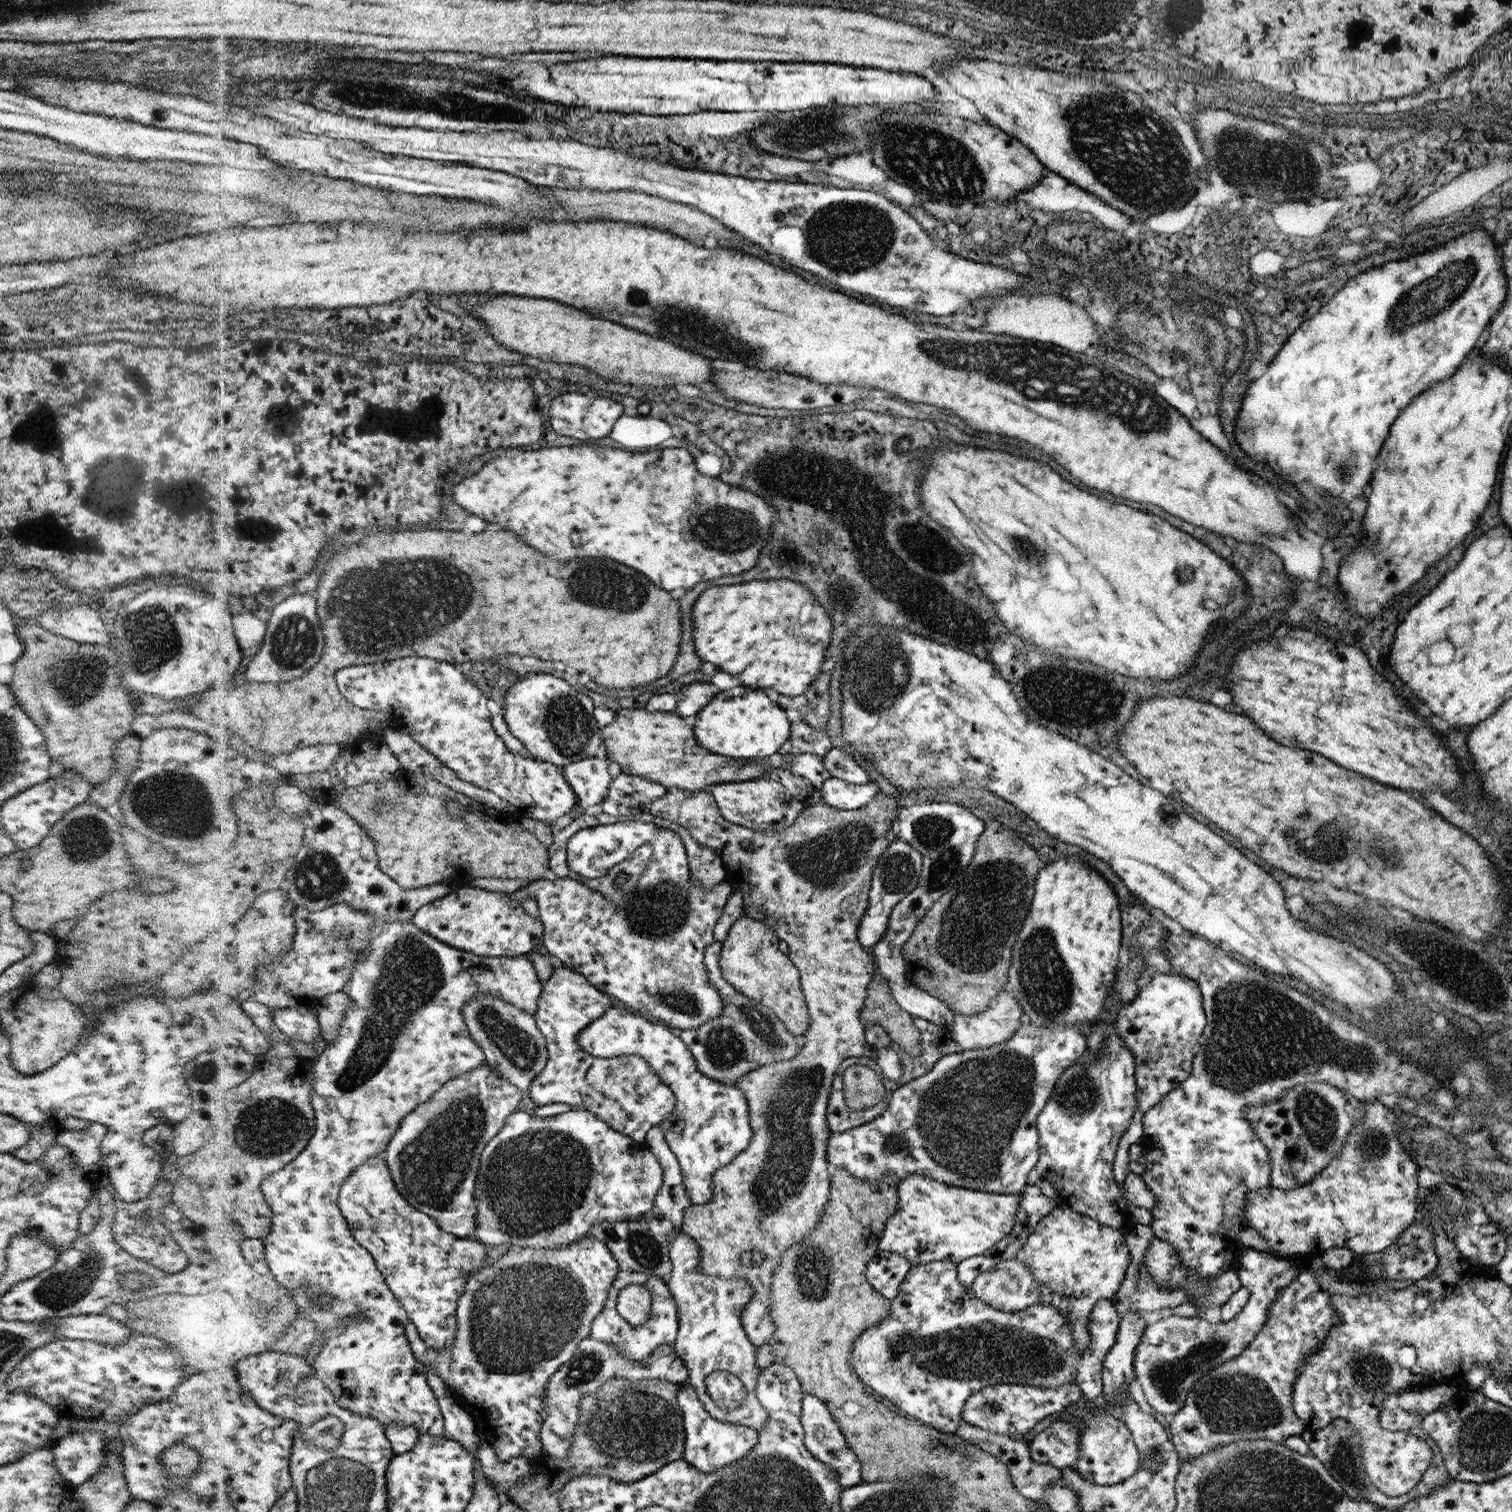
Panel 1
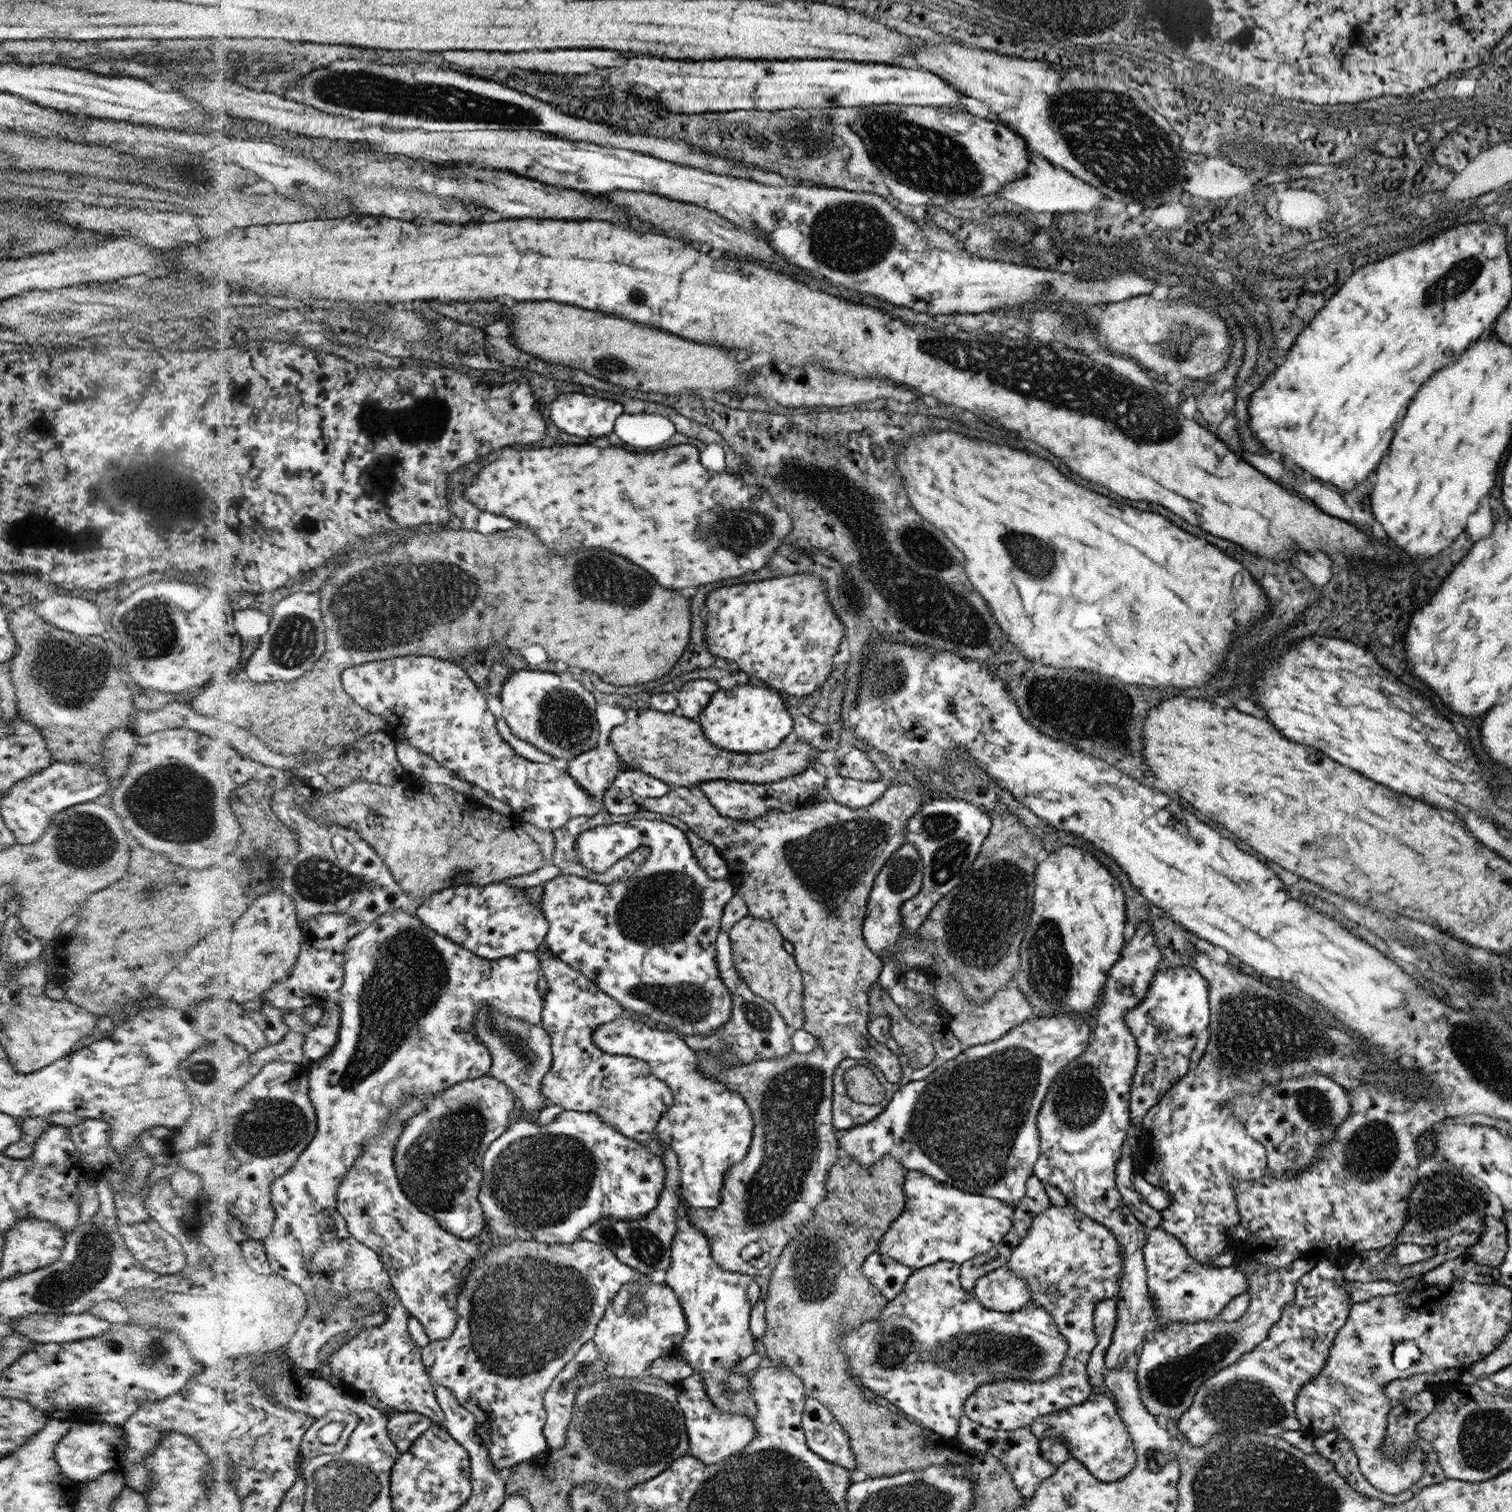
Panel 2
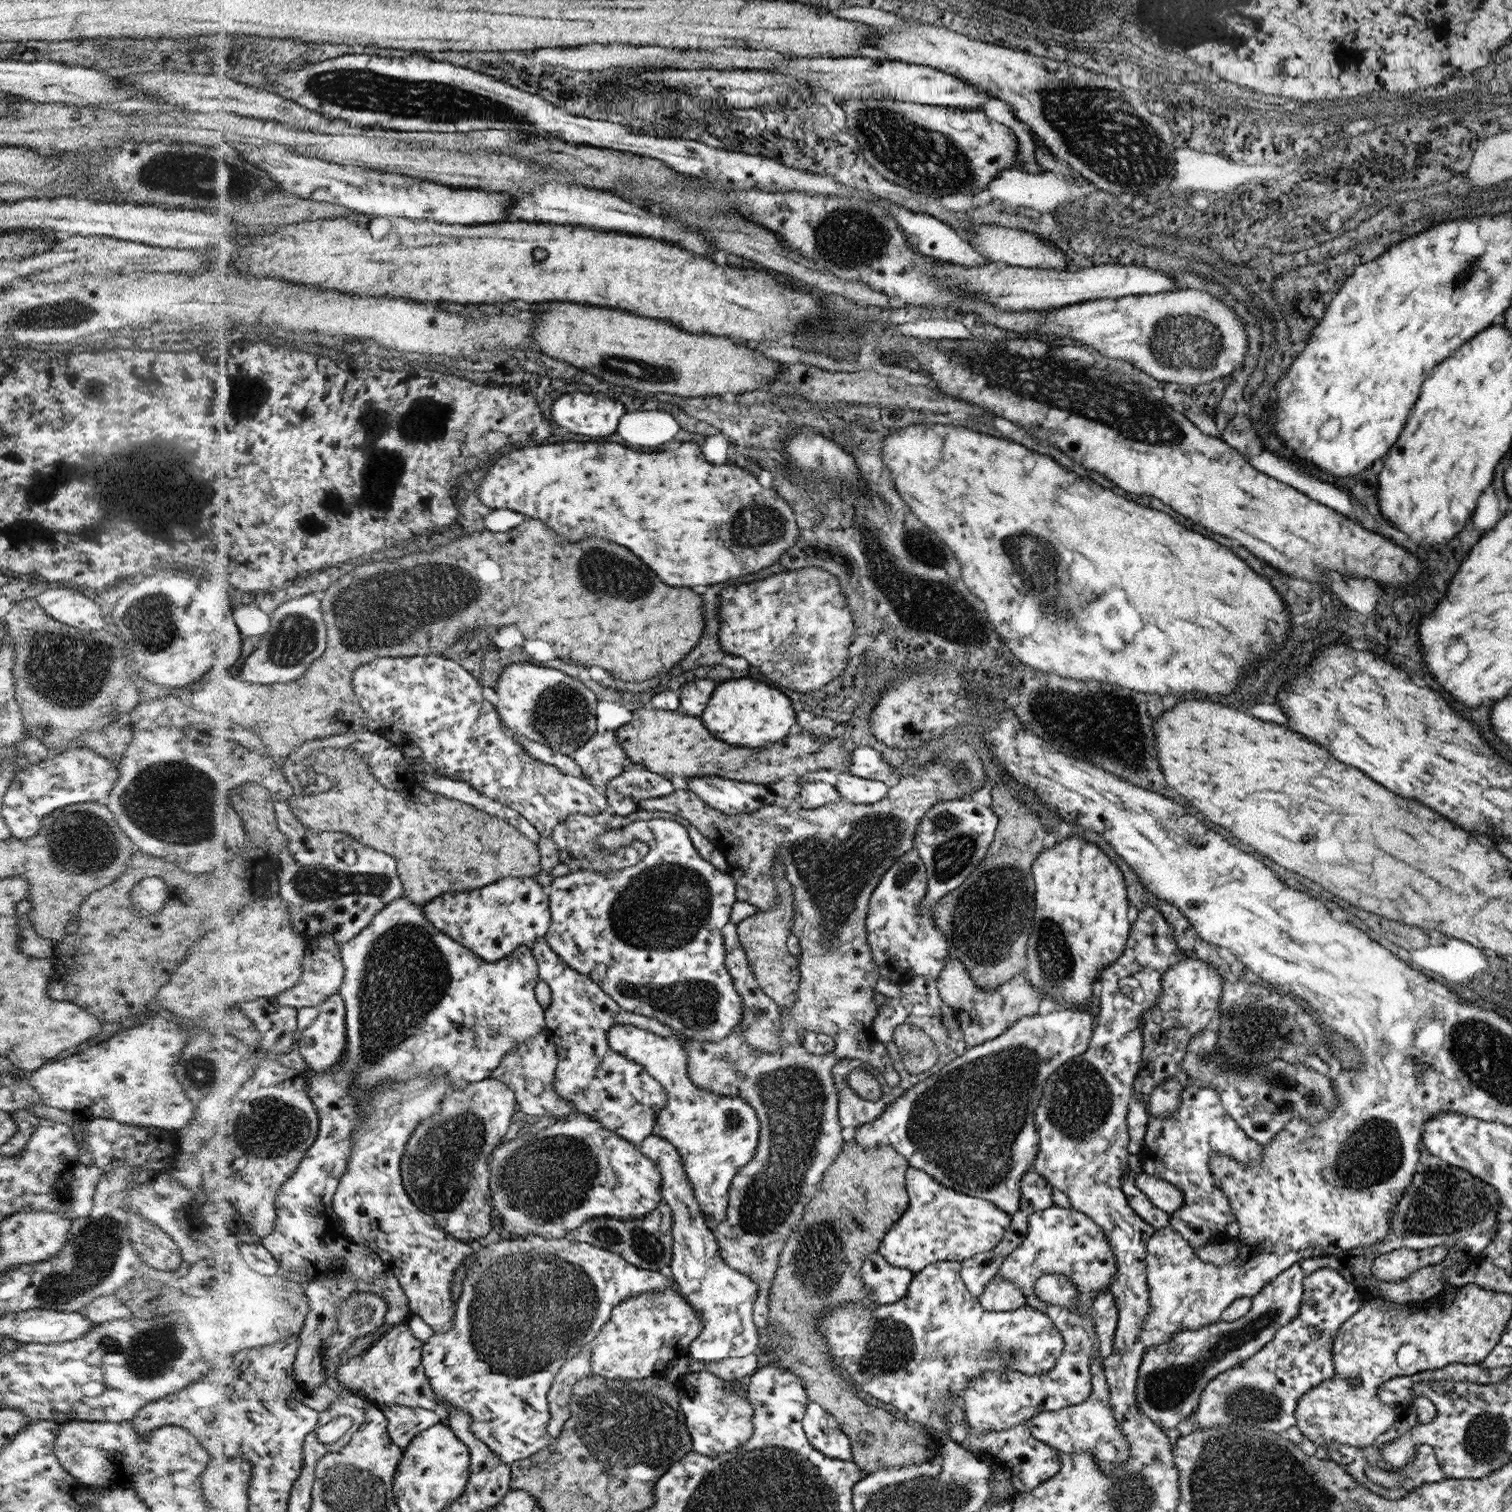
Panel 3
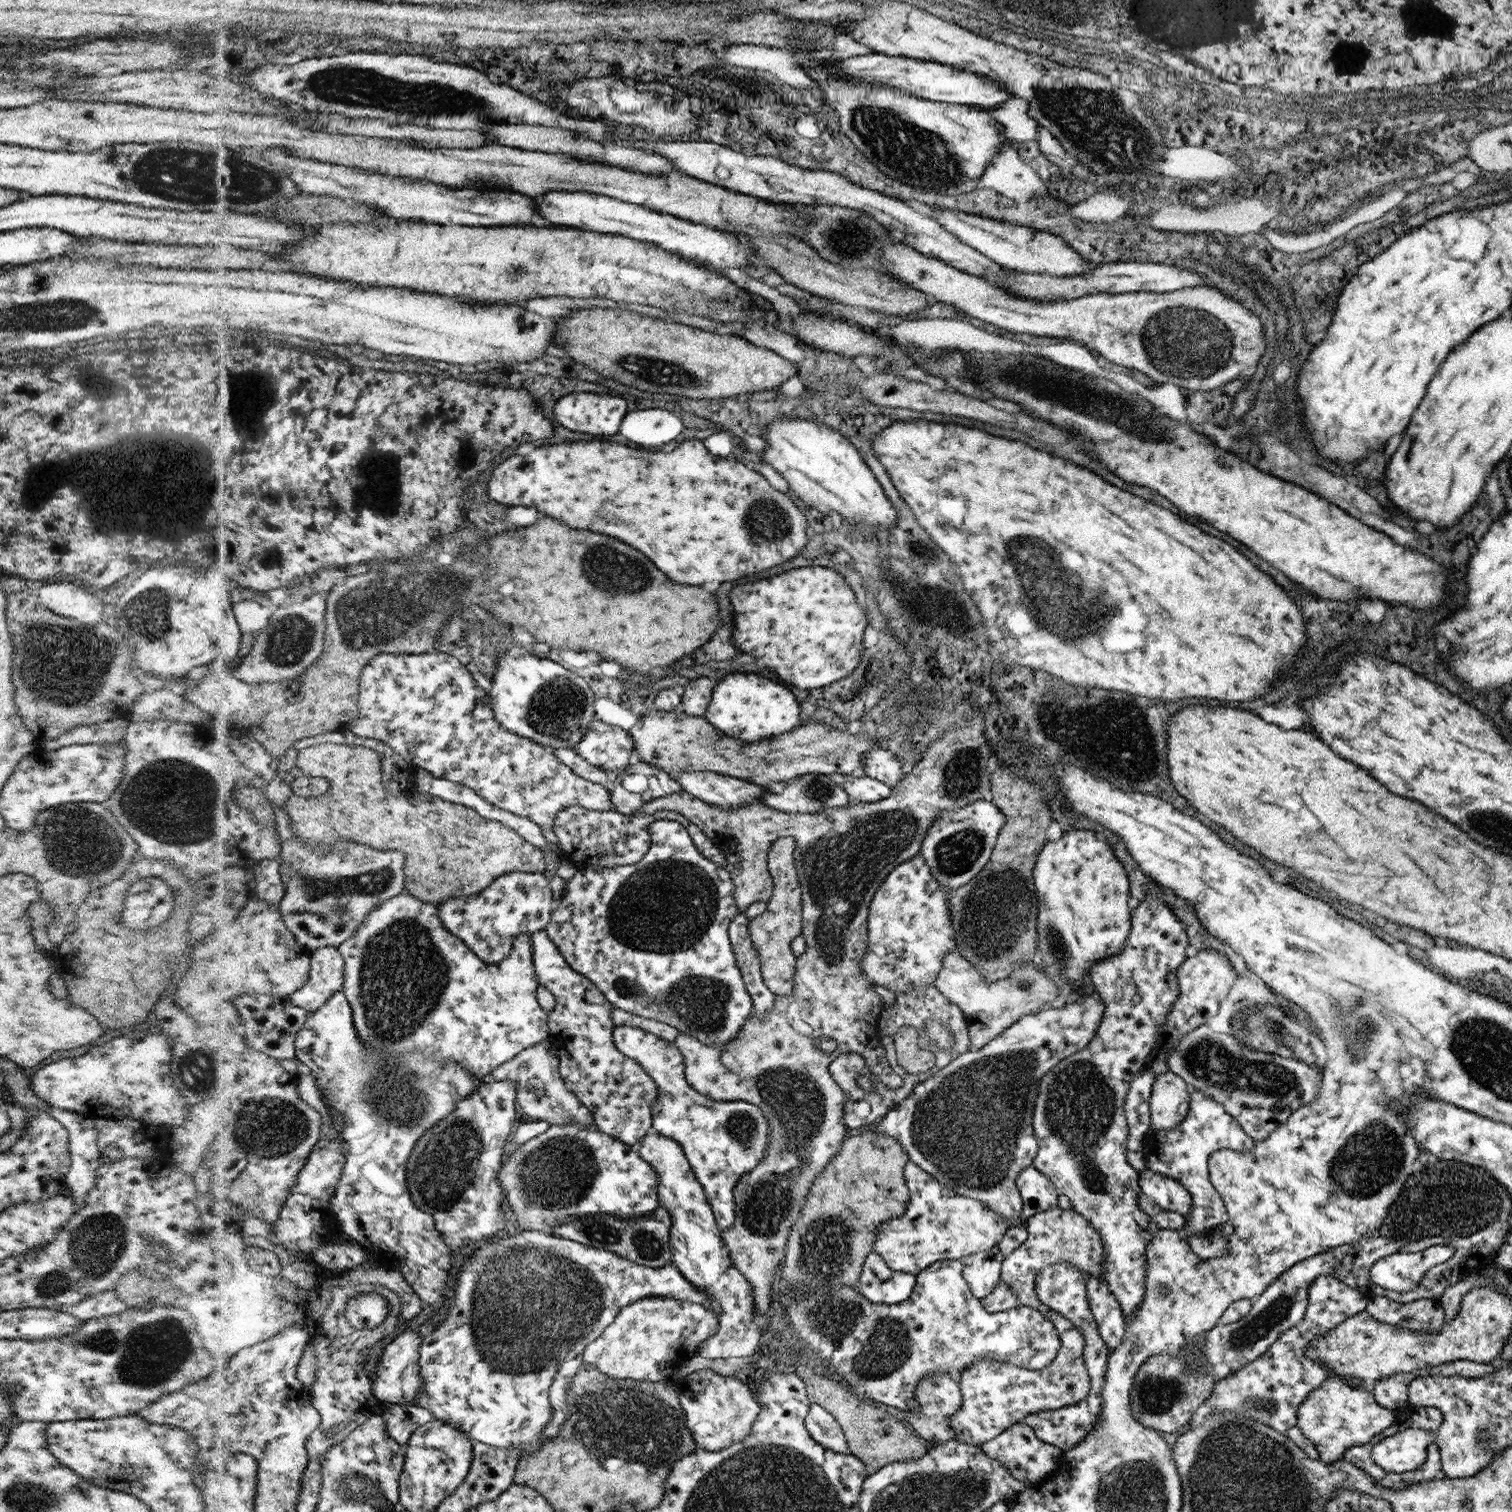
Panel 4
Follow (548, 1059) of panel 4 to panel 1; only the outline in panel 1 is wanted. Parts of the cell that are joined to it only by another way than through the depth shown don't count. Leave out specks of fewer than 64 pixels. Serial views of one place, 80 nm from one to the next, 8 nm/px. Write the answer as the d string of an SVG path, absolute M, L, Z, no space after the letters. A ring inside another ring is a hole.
M475 993L462 1008L463 1020L470 1036L486 1057L487 1064L506 1081L529 1094L529 1083L545 1066L546 1046L534 1018L515 1005L503 1004L501 999L485 993Z

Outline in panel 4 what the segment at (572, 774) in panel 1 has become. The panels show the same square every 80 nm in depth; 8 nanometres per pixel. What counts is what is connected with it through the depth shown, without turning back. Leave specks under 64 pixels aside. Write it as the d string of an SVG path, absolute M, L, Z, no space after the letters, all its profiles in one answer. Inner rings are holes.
M593 720L575 750L587 764L618 775L633 762L633 747L633 740L625 730Z

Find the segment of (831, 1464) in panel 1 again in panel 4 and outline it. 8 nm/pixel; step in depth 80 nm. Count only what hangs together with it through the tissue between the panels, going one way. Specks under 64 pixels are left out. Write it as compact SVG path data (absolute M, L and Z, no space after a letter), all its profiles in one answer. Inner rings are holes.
M810 1403L803 1421L805 1430L813 1441L817 1441L823 1449L831 1452L848 1452L845 1434L842 1432L834 1415L830 1414L818 1404Z

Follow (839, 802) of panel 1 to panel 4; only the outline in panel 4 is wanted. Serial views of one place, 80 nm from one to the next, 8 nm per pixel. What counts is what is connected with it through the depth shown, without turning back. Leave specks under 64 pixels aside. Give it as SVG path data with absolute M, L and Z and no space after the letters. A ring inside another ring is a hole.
M863 774L843 775L842 787L853 802L875 802L890 793L890 787Z

